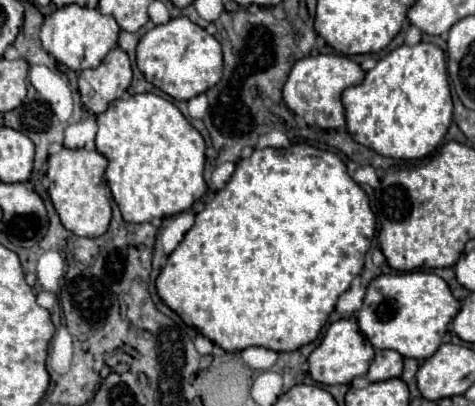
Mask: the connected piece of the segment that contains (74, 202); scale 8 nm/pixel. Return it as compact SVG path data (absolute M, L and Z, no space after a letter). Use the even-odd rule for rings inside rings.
M62 148L48 158L48 194L62 224L76 236L102 236L110 224L110 200L106 198L104 170L108 160L98 150Z

